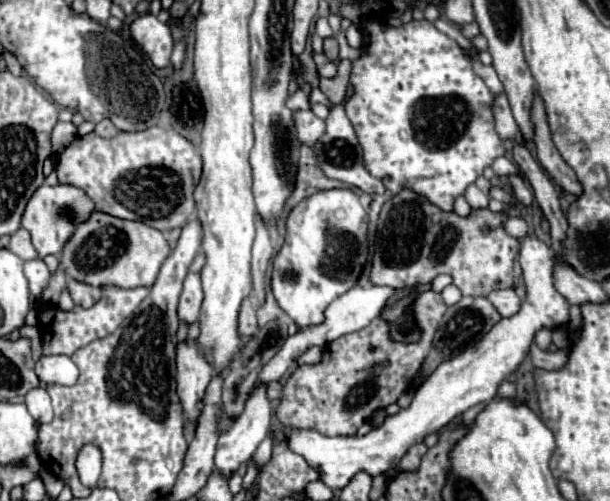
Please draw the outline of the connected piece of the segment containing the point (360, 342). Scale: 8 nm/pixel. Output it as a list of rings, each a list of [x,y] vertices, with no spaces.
[[[428,290],[414,302],[414,318],[418,318],[418,326],[422,326],[422,338],[416,344],[390,342],[382,318],[376,318],[358,332],[334,340],[328,344],[316,366],[298,366],[290,374],[284,384],[282,402],[276,410],[278,420],[284,426],[316,430],[324,436],[354,436],[356,430],[370,420],[374,410],[394,404],[398,396],[410,388],[428,356],[444,312],[446,304],[442,296]]]

